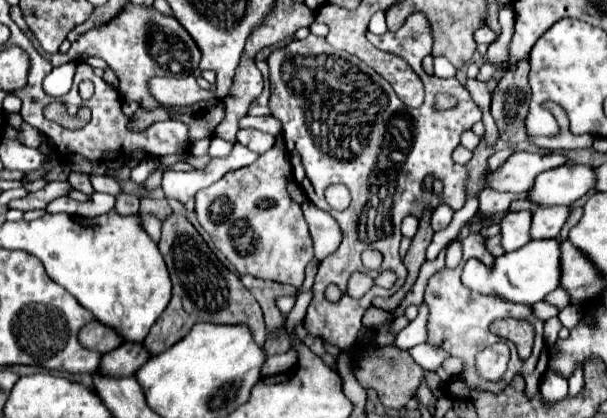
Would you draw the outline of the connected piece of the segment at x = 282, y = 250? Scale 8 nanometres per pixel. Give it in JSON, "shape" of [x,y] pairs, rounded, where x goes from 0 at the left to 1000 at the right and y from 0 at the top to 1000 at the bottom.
{"shape":[[[456,349],[430,368],[414,397],[394,402],[387,411],[377,411],[344,450],[334,450],[321,469],[321,507],[331,531],[331,541],[348,565],[351,584],[371,608],[371,617],[390,641],[397,660],[414,656],[420,665],[433,670],[453,670],[470,675],[486,689],[499,679],[502,665],[502,636],[509,622],[516,622],[516,574],[506,545],[506,531],[499,522],[496,493],[473,464],[473,440],[483,435],[483,411],[476,392],[476,368]]]}

